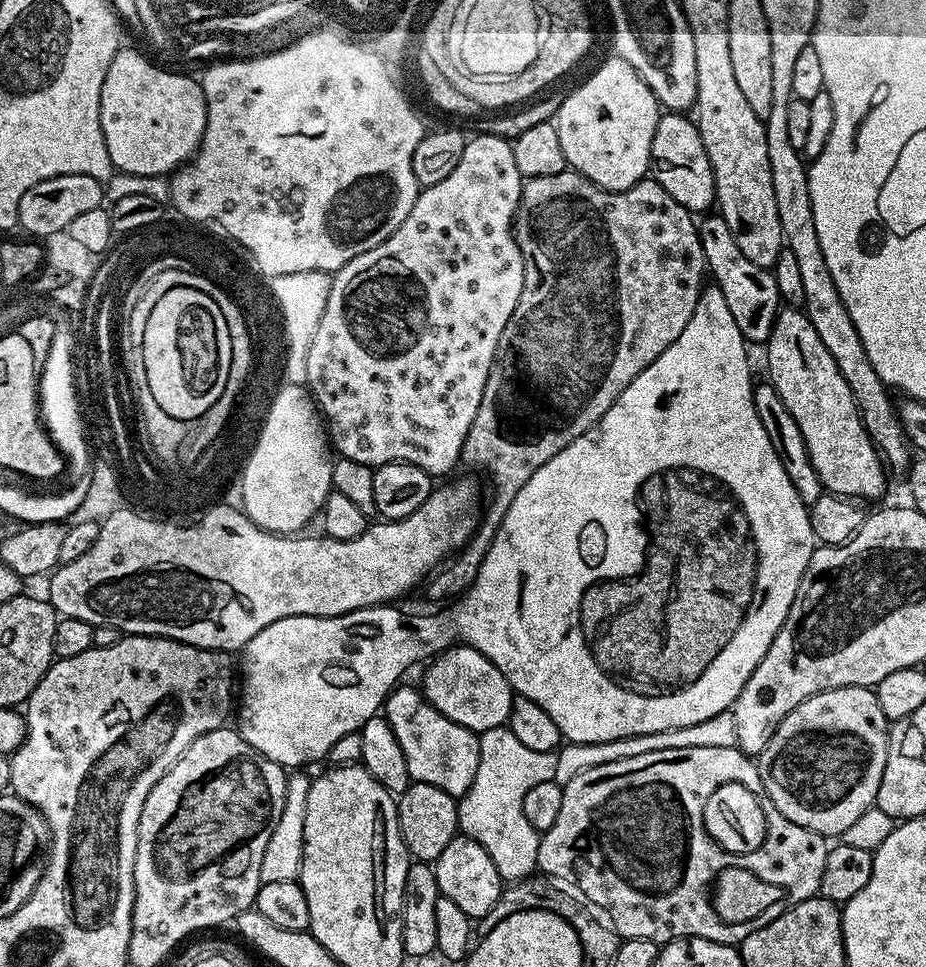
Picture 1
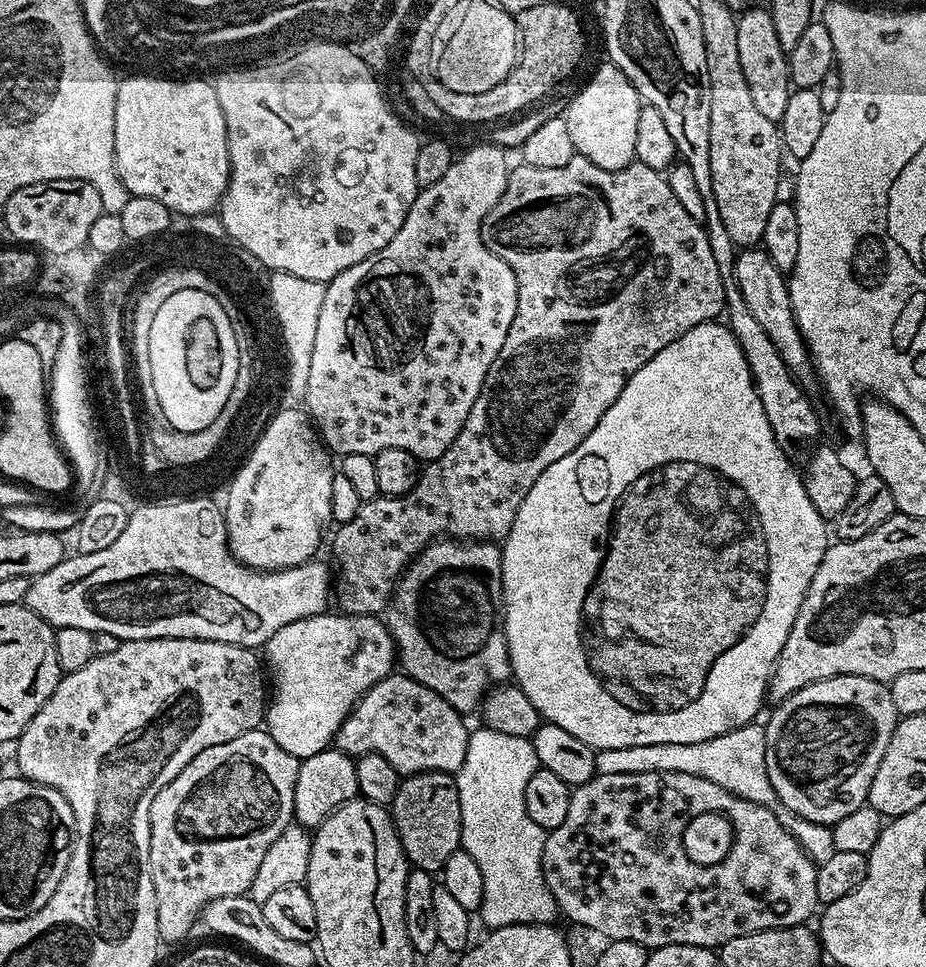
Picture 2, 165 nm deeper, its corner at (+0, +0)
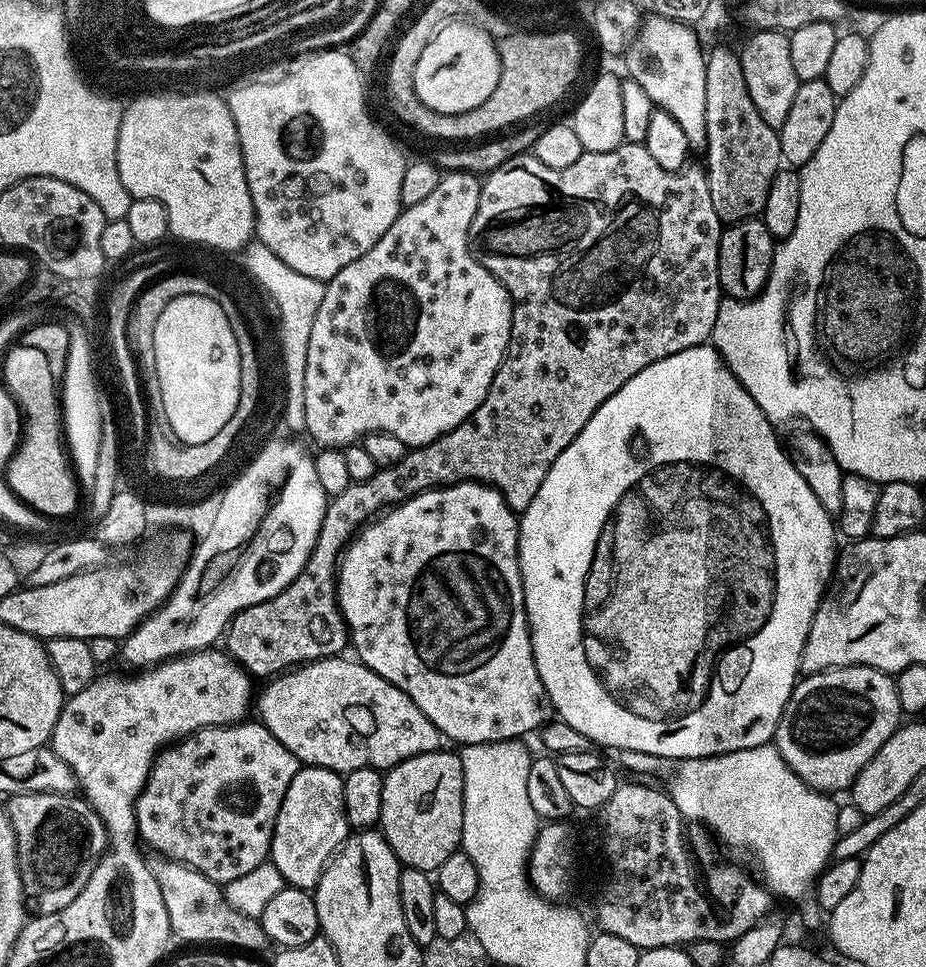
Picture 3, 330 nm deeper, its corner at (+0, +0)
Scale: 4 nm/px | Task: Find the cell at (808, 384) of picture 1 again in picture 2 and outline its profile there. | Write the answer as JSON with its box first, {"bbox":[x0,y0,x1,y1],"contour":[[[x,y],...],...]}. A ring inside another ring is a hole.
{"bbox":[736,246,814,378],"contour":[[[753,246],[743,249],[736,257],[736,278],[738,288],[746,300],[747,309],[754,314],[754,319],[769,335],[770,342],[777,348],[782,362],[797,377],[803,378],[807,372],[813,371],[814,365],[810,359],[808,344],[804,341],[804,335],[800,333],[798,322],[794,318],[794,310],[788,293],[788,282],[785,273],[770,262],[770,258],[764,252],[763,247]]]}

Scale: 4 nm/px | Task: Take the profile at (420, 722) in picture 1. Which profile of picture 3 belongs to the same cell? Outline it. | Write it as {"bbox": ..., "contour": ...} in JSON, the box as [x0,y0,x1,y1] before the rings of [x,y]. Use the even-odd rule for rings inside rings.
{"bbox":[254,655,442,774],"contour":[[[343,655],[328,656],[324,660],[305,662],[295,670],[285,670],[269,679],[264,693],[254,700],[255,711],[260,711],[259,719],[294,754],[301,765],[316,764],[326,770],[347,774],[363,768],[387,770],[406,758],[418,754],[439,752],[442,737],[439,730],[414,706],[414,702],[405,692],[398,690],[386,678],[374,674],[355,658],[344,660]]]}

